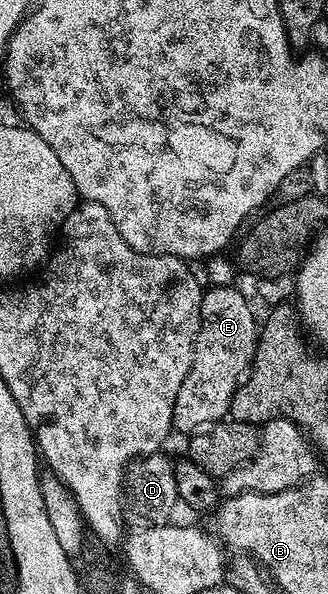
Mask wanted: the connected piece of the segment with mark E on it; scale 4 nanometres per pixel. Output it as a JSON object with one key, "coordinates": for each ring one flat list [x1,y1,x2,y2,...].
{"coordinates":[[213,286,201,297,201,329,195,342,191,370,187,370,187,378,183,378,183,386,179,386,179,394,175,398,173,426,179,433,192,434,202,431,230,415,229,407,238,384,248,373,253,355,257,349,259,320,253,317,253,308,249,300,237,289,237,286]]}

